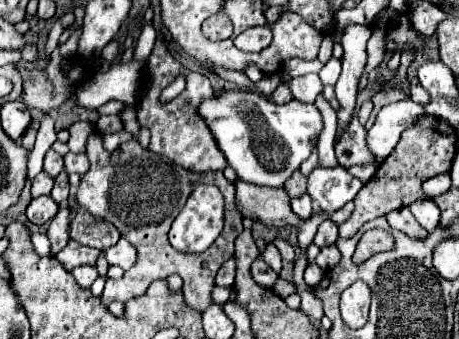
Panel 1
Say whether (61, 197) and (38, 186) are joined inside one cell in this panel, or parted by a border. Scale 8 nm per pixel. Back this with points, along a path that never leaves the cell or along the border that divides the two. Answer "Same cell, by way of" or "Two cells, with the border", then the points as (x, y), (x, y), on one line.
Two cells, with the border (50, 195), (54, 187), (54, 178)

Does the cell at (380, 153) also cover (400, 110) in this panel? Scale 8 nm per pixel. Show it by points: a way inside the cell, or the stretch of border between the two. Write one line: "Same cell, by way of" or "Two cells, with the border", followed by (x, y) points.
Same cell, by way of (386, 130)

